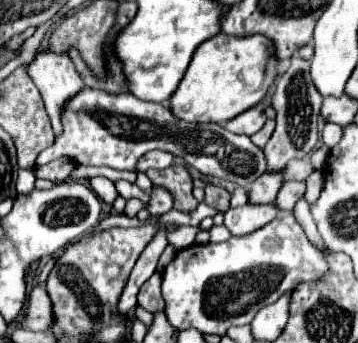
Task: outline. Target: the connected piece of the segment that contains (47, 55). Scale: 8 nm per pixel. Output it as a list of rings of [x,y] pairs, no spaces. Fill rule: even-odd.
[[[43,50],[35,56],[35,60],[27,66],[27,74],[39,88],[47,114],[51,118],[55,134],[61,132],[61,108],[63,104],[83,88],[83,80],[79,78],[71,58],[67,52],[51,52]]]

